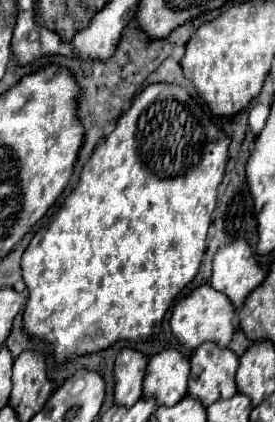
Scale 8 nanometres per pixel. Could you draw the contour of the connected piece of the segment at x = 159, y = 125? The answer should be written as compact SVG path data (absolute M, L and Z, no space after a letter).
M152 83L140 95L136 95L130 109L124 111L122 117L118 119L116 129L104 139L104 143L100 143L94 149L90 161L82 167L74 191L66 197L64 205L58 209L54 219L48 223L48 227L40 229L34 235L34 239L30 241L22 257L22 277L28 289L28 303L24 309L24 329L32 337L38 337L52 345L56 363L66 363L78 355L88 355L88 353L108 349L116 341L140 341L152 335L154 325L162 321L172 301L188 283L192 283L192 279L198 273L206 249L206 233L212 223L210 217L216 207L216 191L218 185L222 183L226 161L228 161L228 145L230 139L210 121L206 111L186 93L186 89L168 83Z

